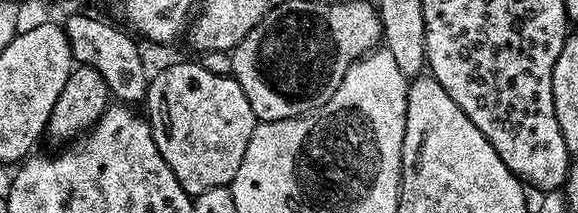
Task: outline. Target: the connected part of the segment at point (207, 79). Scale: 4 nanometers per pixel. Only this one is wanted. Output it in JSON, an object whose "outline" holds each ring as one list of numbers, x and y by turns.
{"outline":[[199,61,176,62,165,68,161,74,153,73,148,83,146,95,146,117,154,144,158,144,158,152,162,152,162,160,170,164,170,172,182,184,184,191,195,196,210,188,219,186,231,187,234,176,242,164,242,156,246,156,246,144,250,144,250,136,258,125,258,120,250,108,250,100,246,100,246,92,231,76,214,76,214,72,206,72]]}

